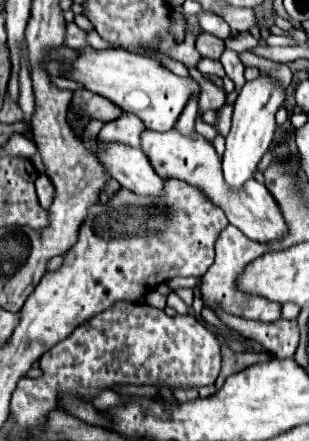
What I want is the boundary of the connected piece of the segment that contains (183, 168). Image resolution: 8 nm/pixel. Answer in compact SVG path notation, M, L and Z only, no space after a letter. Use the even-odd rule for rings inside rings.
M176 128L164 134L154 130L144 130L140 134L140 144L142 144L142 152L148 156L158 176L186 180L188 184L196 186L212 204L216 204L226 214L228 222L238 230L242 230L248 238L258 242L272 242L282 238L282 234L286 234L286 222L268 188L256 180L248 180L242 188L230 188L222 176L222 168L220 168L222 158L216 154L212 142L208 142L198 132L186 136L180 134Z

